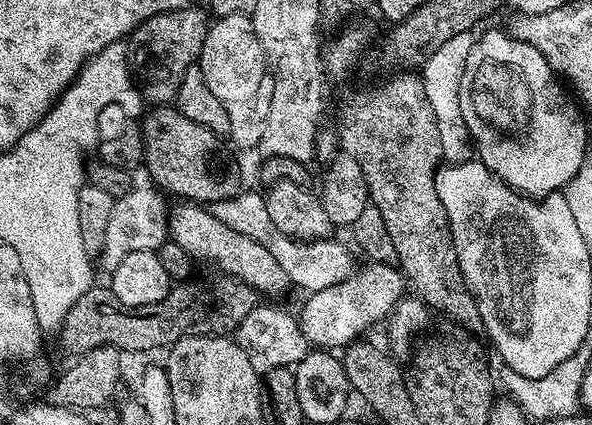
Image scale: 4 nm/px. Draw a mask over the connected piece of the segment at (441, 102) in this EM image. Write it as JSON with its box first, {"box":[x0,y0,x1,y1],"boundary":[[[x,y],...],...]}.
{"box":[421,31,476,164],"boundary":[[[471,31],[457,33],[455,37],[449,37],[449,41],[445,41],[434,51],[421,67],[425,97],[429,97],[429,105],[437,117],[437,133],[441,133],[443,159],[448,164],[468,162],[473,155],[469,122],[467,123],[466,117],[463,116],[463,103],[465,107],[463,74],[465,65],[475,48],[475,40],[476,36]]]}

